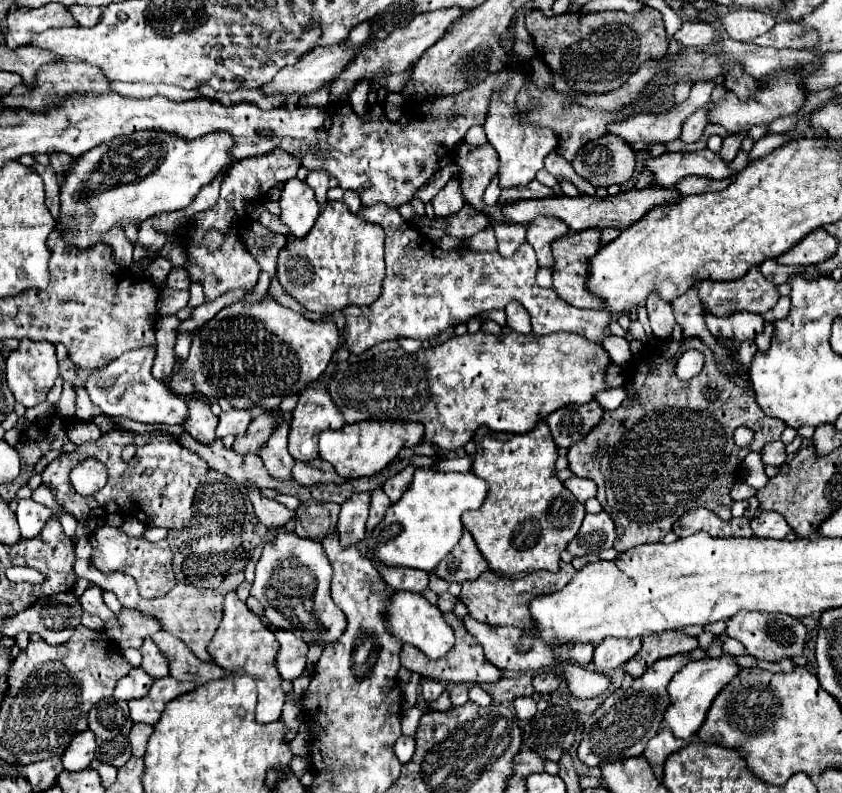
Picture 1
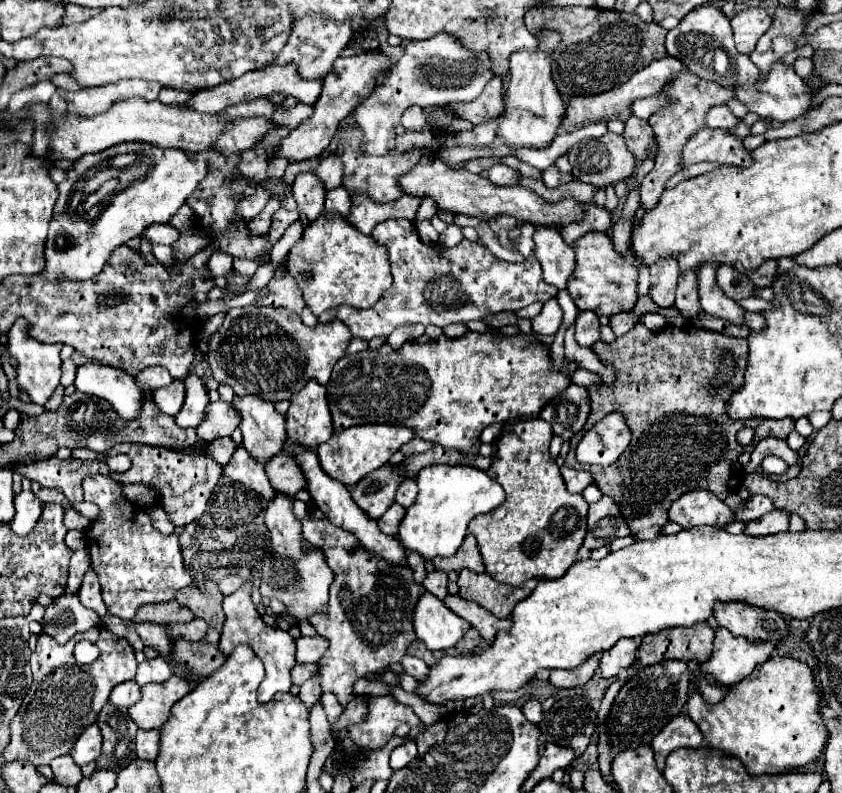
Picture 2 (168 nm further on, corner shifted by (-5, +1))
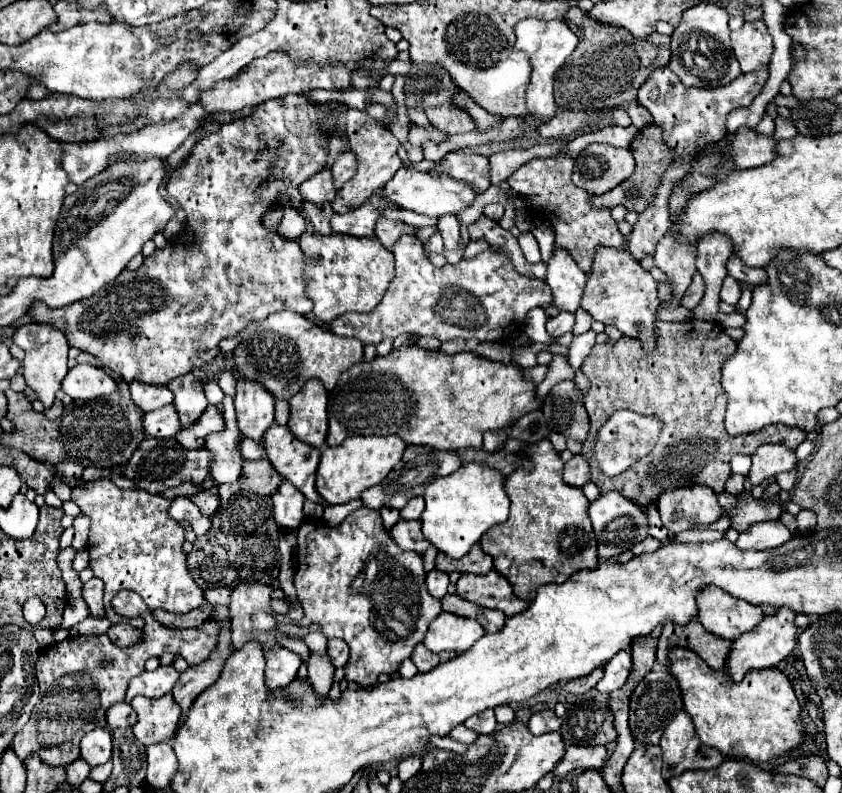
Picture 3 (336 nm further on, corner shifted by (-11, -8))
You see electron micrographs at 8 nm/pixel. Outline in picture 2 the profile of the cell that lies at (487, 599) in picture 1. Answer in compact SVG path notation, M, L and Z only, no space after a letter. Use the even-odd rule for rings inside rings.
M462 569L458 575L460 597L466 601L478 603L480 607L488 609L492 615L496 615L500 619L510 619L516 603L526 599L534 591L532 587L540 581L544 581L544 579L534 577L530 583L512 587L512 585L498 583L488 573L472 573L468 569Z

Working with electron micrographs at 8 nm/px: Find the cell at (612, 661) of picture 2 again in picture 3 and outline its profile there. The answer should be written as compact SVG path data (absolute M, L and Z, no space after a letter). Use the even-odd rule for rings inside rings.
M626 650L618 652L618 654L604 666L604 678L596 684L596 690L598 690L598 692L614 692L614 690L618 690L618 688L626 682L626 678L628 678L630 666L632 666L632 662L630 662L630 652L626 652Z

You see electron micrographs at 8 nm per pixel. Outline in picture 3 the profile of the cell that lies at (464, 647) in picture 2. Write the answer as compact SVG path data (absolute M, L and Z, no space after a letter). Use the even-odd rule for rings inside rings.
M420 642L420 644L416 644L414 646L414 652L412 652L412 662L416 664L416 668L418 668L418 672L428 672L428 670L432 670L434 666L438 666L438 664L442 664L442 662L446 662L446 660L452 660L456 654L454 652L446 652L446 654L434 654L434 652L430 652L430 650L426 650L426 646Z

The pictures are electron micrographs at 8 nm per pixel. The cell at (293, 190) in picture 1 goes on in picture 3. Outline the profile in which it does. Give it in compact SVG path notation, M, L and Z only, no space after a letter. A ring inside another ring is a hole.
M322 168L320 172L316 172L308 180L304 180L300 184L300 194L302 194L302 200L314 202L314 204L332 202L336 196L336 188L334 188L330 168Z

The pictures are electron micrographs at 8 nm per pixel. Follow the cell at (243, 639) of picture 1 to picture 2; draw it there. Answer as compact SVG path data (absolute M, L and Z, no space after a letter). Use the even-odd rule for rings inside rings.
M246 585L240 587L238 591L234 591L232 595L224 597L224 613L226 613L226 623L224 623L224 631L222 631L218 649L228 657L234 651L236 645L246 643L256 651L256 655L264 663L266 677L262 681L262 687L258 687L258 703L266 705L268 701L272 701L272 697L276 693L288 693L290 687L292 687L290 669L296 665L296 661L294 661L294 653L296 653L294 639L288 633L264 623L262 615L256 611L256 605L252 603L250 587L246 587Z

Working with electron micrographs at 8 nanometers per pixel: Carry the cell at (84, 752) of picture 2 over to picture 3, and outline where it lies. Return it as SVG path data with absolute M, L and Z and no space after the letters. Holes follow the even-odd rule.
M96 728L88 732L80 742L80 756L90 766L106 764L112 758L112 736L106 728Z

